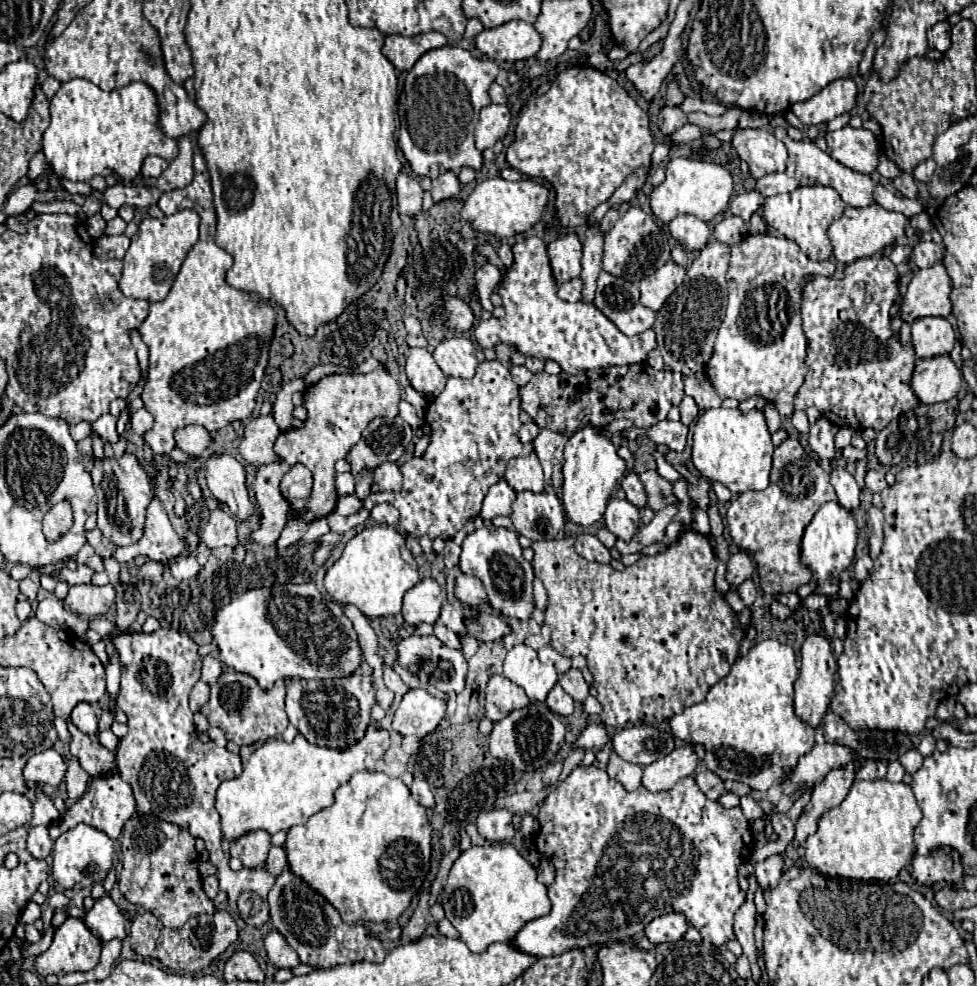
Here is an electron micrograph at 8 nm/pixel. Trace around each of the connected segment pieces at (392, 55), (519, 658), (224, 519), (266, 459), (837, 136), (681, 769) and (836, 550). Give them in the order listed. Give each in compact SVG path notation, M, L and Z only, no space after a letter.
M425 32L417 36L391 34L385 38L383 54L393 62L397 70L409 70L425 52L433 48L441 48L445 44L447 38L441 32Z
M519 644L507 652L503 674L511 682L523 686L529 700L537 702L543 702L557 684L557 670L551 664L543 664L537 658L537 652L525 644Z
M205 498L207 507L211 510L209 520L203 534L201 534L201 542L207 548L219 548L219 546L231 546L235 548L235 560L241 562L245 558L245 548L239 546L237 540L237 532L235 532L235 518L221 510L223 504L215 498Z
M257 416L245 426L243 440L239 444L239 454L253 466L271 464L275 460L273 444L281 430L277 428L273 416Z
M845 126L835 132L825 134L827 140L827 154L833 156L843 166L861 172L871 174L877 168L879 158L879 144L873 132L865 128L853 128Z
M691 746L675 748L665 758L645 766L643 786L649 792L663 792L673 788L673 784L685 776L691 776L697 766L697 754Z
M827 502L813 516L811 524L805 528L801 540L801 560L813 570L813 582L817 584L817 594L833 596L837 592L837 576L841 570L851 566L853 552L857 546L857 524L853 512L843 508L839 502Z

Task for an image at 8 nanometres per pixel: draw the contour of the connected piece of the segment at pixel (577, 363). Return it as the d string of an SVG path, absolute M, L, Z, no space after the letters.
M537 236L523 238L513 246L513 266L509 266L497 286L503 298L505 316L479 322L475 340L481 348L495 348L497 344L513 346L523 356L541 360L555 360L567 374L583 374L587 370L605 366L625 366L645 362L647 354L657 346L655 332L645 330L627 338L619 328L591 302L565 302L557 296L557 280L551 270L545 242Z

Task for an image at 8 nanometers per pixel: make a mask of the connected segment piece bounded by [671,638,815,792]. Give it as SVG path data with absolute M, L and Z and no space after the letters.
M763 640L755 644L747 656L735 660L731 672L711 686L707 700L685 708L671 718L671 730L675 738L705 746L705 766L723 780L739 780L751 790L767 792L771 786L787 780L801 756L809 754L815 746L815 728L797 718L793 712L793 682L797 678L795 652L791 646L779 640Z

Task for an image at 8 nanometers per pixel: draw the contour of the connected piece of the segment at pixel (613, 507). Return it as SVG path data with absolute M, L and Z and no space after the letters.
M611 498L607 502L607 510L603 518L605 518L605 526L621 540L631 540L641 522L639 508L629 504L629 500L619 500L619 498Z

